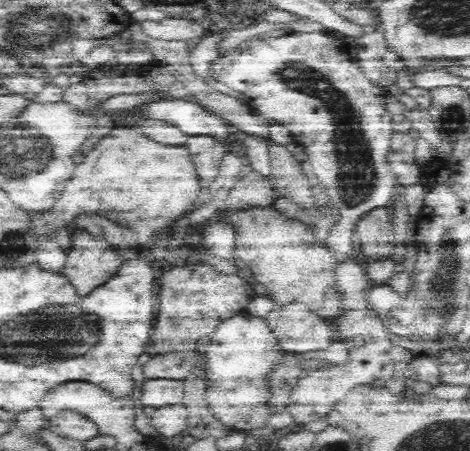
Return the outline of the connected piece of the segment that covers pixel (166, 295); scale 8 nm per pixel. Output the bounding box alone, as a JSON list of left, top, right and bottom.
[150,262,254,354]

